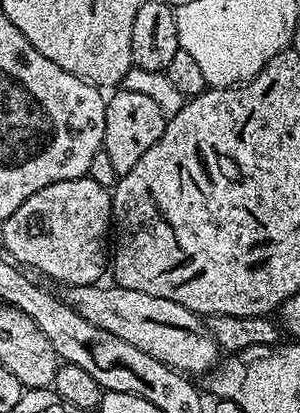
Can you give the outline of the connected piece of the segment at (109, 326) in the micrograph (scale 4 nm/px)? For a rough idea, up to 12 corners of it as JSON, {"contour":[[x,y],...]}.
{"contour":[[115,284],[69,286],[82,320],[171,370],[207,375],[222,351],[201,315]]}

